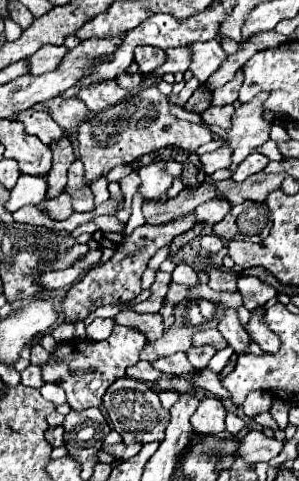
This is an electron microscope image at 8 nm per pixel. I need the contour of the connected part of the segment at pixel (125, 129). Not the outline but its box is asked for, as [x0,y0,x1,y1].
[78,87,212,181]

